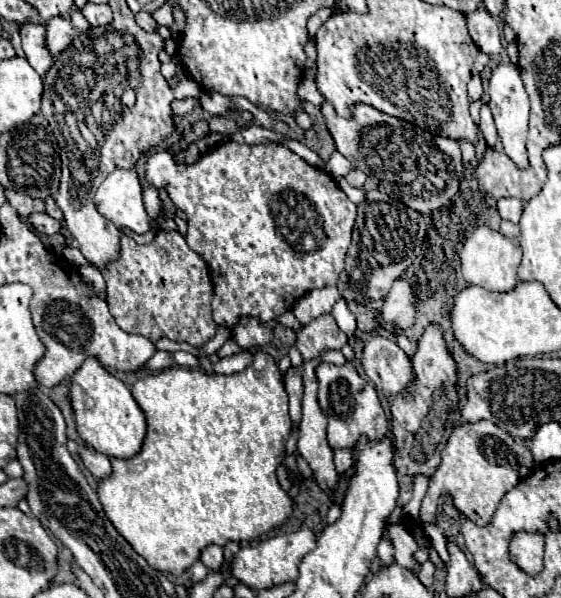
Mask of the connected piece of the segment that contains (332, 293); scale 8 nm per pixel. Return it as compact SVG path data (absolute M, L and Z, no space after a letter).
M327 286L321 290L313 290L309 294L305 294L295 306L293 306L293 314L295 318L301 322L301 326L309 324L311 320L319 318L321 314L329 314L333 304L339 300L339 292L335 286Z

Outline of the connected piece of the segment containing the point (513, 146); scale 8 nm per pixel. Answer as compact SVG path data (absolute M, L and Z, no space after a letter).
M501 62L491 78L489 78L489 108L495 118L495 126L499 132L499 138L503 142L505 152L509 158L525 168L527 166L527 150L525 150L525 140L527 140L527 120L529 120L529 98L523 88L523 82L519 78L519 68L511 62Z

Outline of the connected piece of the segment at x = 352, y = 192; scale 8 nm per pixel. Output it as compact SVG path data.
M335 178L335 181L339 187L345 192L347 197L355 204L359 204L365 201L366 192L364 189L358 189L347 184L346 180L343 178Z

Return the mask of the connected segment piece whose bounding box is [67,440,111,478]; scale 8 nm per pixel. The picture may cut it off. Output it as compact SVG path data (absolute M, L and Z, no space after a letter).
M69 440L67 442L67 448L71 454L79 454L83 464L87 466L87 470L95 476L95 478L103 478L103 476L109 476L111 474L111 462L105 454L99 454L97 450L93 450L91 446L85 446L85 444L79 444L75 440Z

